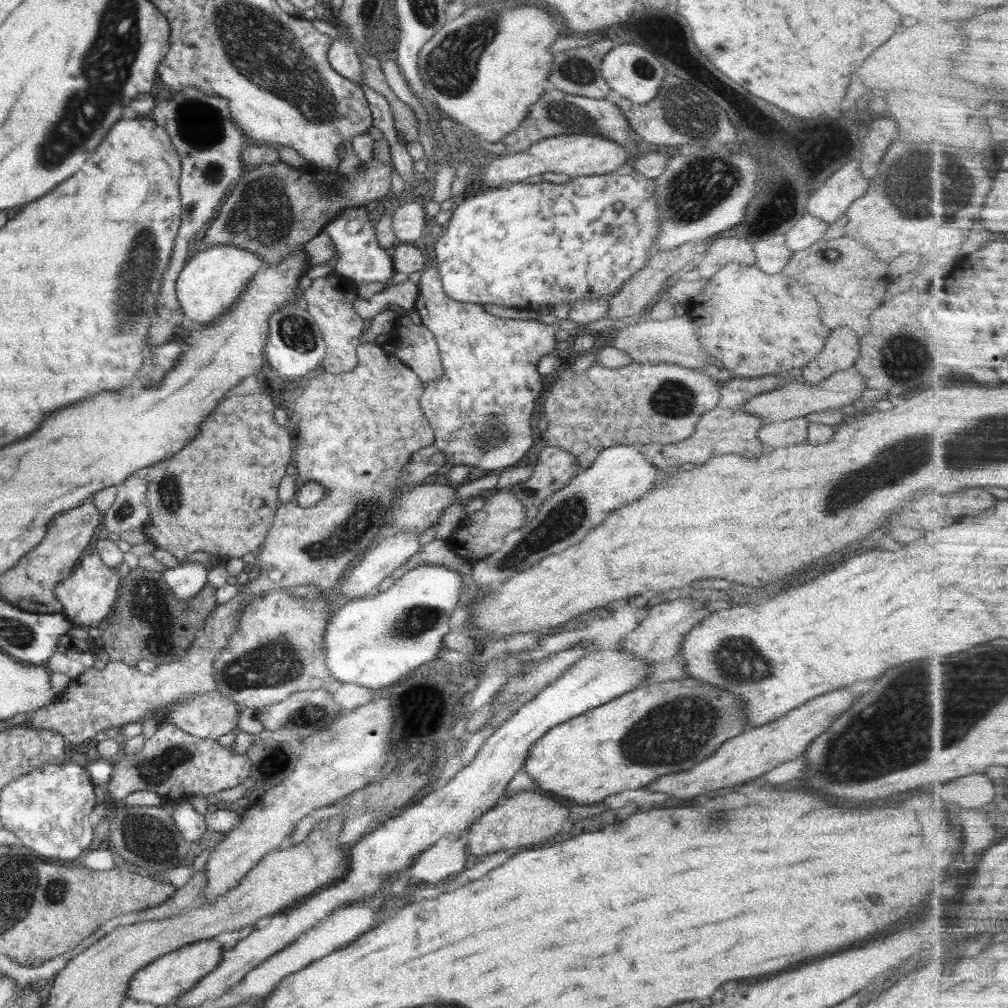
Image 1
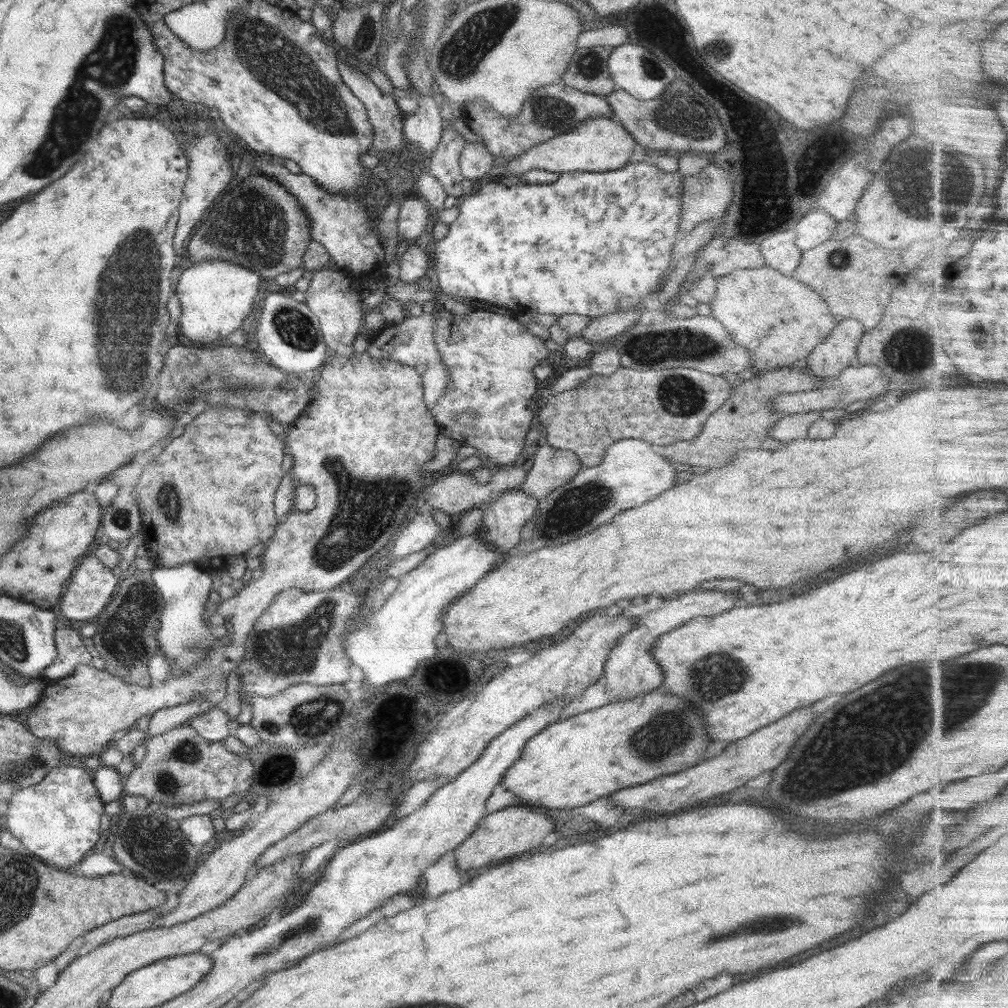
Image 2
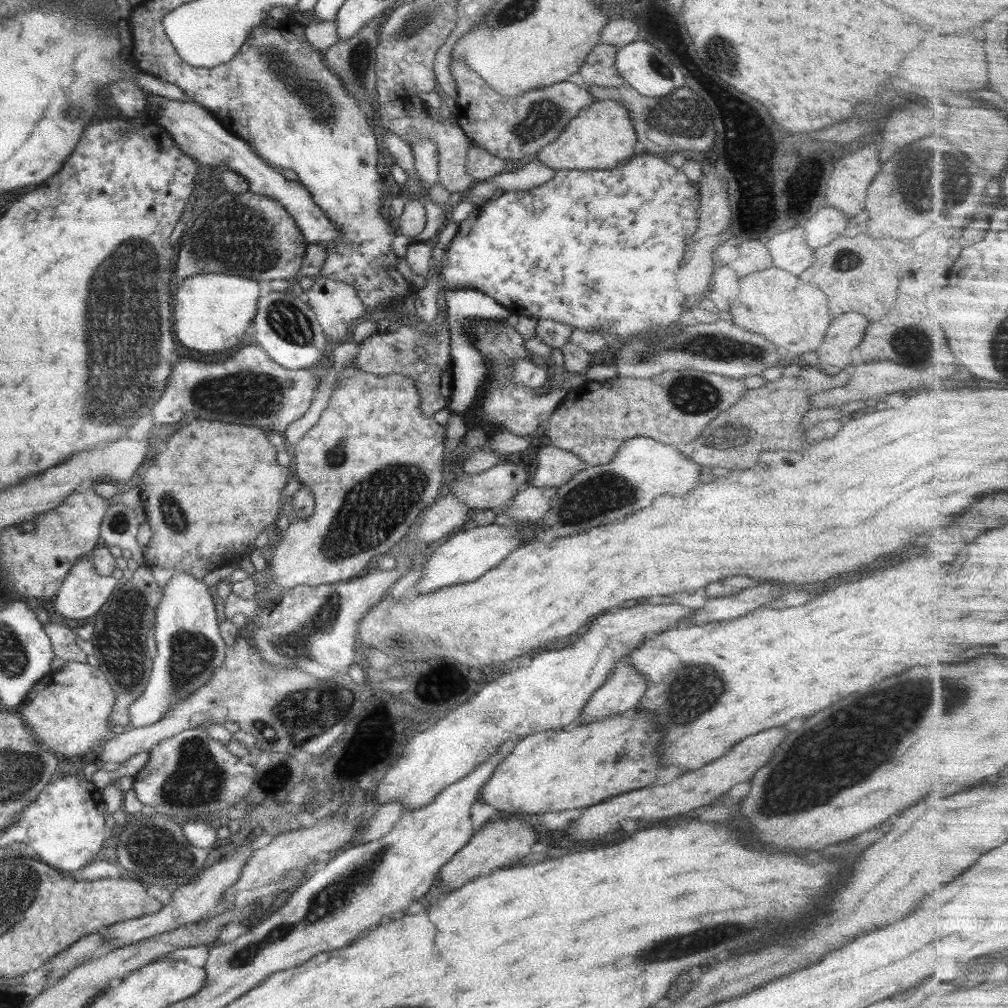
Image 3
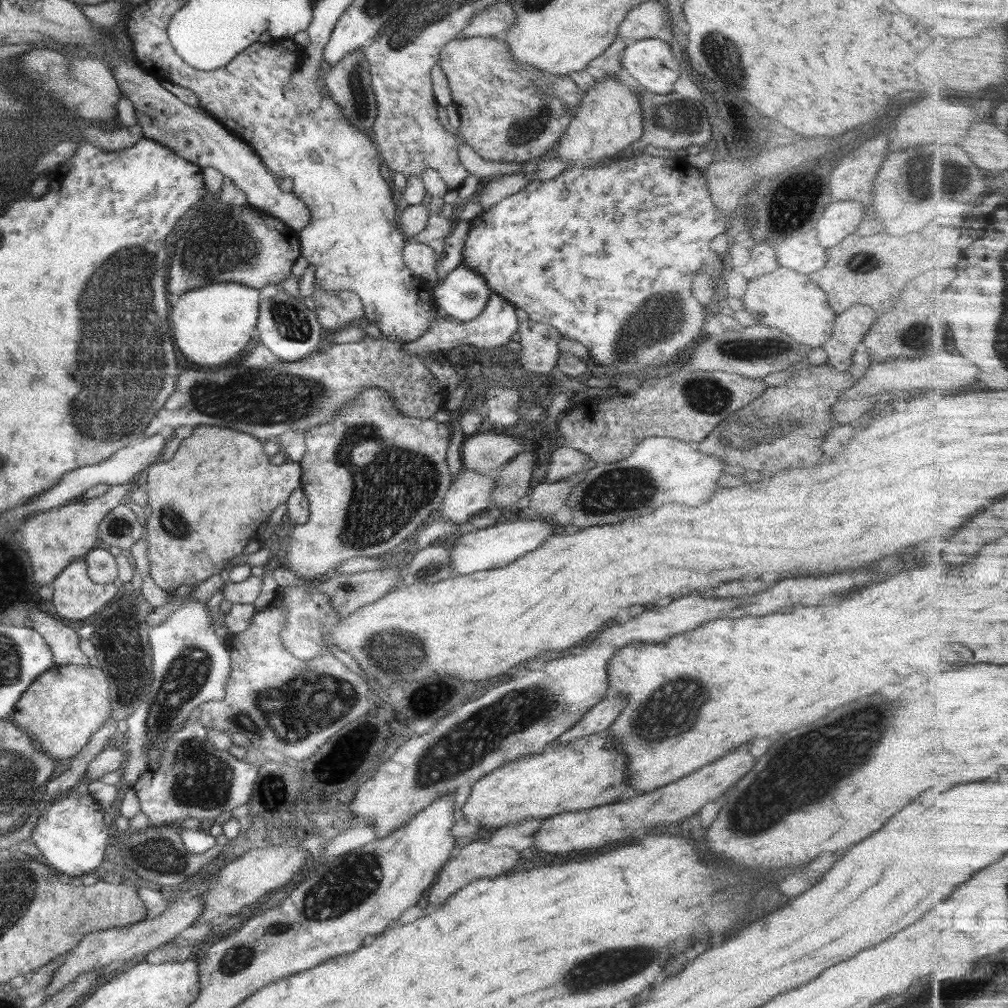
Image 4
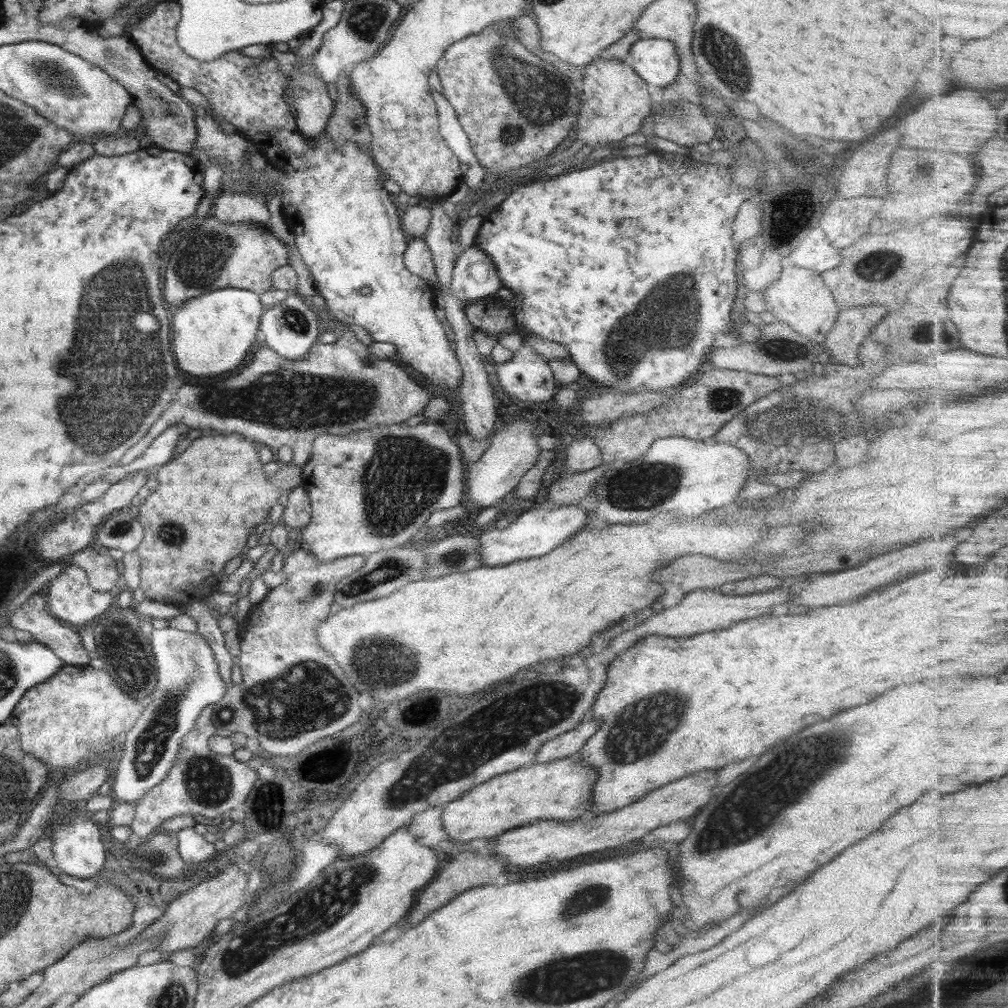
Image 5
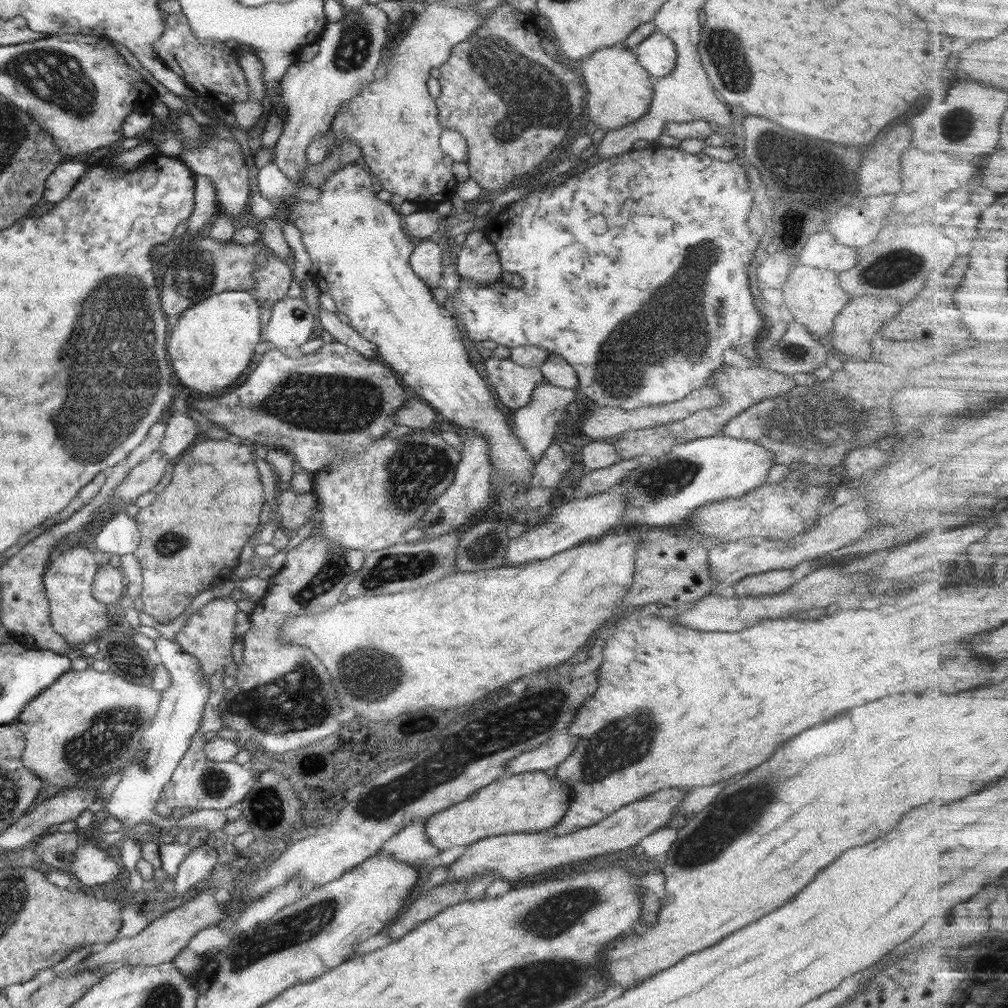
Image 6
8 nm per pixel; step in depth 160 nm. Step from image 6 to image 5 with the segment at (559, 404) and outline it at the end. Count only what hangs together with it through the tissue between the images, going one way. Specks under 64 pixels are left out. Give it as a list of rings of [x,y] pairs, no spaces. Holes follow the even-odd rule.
[[[526,418],[514,420],[512,424],[508,424],[508,428],[494,434],[490,438],[490,446],[482,453],[480,460],[466,465],[464,498],[470,497],[474,504],[485,509],[501,504],[504,496],[512,493],[515,486],[518,486],[524,473],[537,463],[541,451],[537,443],[540,432],[536,424],[528,422]]]

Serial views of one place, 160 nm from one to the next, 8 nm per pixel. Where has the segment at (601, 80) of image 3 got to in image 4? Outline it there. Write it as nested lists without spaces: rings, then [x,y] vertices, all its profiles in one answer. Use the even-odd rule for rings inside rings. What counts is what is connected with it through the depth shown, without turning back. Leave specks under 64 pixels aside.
[[[617,35],[614,42],[598,58],[590,61],[589,66],[604,70],[604,74],[620,79],[625,85],[636,91],[640,87],[639,82],[632,78],[630,73],[622,66],[622,57],[626,47],[625,40]]]

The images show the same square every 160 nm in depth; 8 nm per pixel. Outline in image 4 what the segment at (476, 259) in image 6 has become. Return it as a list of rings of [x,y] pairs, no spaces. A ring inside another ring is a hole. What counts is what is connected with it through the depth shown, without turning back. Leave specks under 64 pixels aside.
[[[460,263],[432,291],[432,299],[447,317],[460,322],[476,318],[492,294],[484,277]]]

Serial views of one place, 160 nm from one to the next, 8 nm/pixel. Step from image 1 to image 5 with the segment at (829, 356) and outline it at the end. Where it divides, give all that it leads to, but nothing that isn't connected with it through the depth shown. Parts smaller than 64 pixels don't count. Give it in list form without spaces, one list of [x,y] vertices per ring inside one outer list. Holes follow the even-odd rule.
[[[854,306],[838,314],[836,324],[826,336],[826,350],[832,352],[832,360],[850,367],[860,367],[858,348],[872,328],[886,316],[884,306]]]

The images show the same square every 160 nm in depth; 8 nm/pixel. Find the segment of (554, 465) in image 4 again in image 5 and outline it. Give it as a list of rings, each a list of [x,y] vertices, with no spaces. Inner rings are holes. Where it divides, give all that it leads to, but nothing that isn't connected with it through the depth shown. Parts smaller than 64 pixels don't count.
[[[583,437],[571,442],[566,447],[566,473],[593,470],[603,463],[598,445],[590,437]]]

